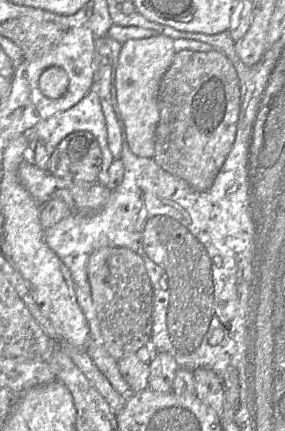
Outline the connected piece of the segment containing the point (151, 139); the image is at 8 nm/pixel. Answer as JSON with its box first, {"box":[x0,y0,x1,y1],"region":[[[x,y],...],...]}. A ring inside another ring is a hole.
{"box":[115,35,176,158],"region":[[[165,35],[127,40],[121,46],[115,75],[116,98],[126,128],[128,145],[138,157],[154,158],[159,122],[158,91],[176,54],[173,39]]]}

